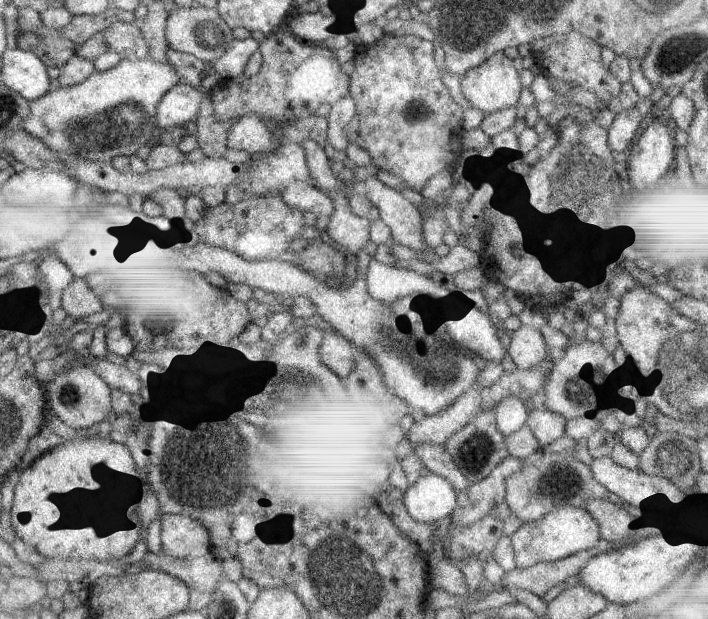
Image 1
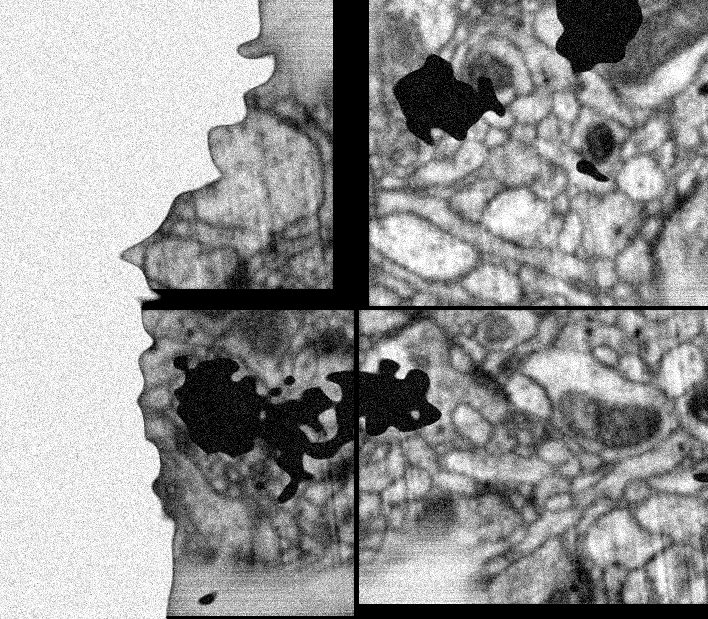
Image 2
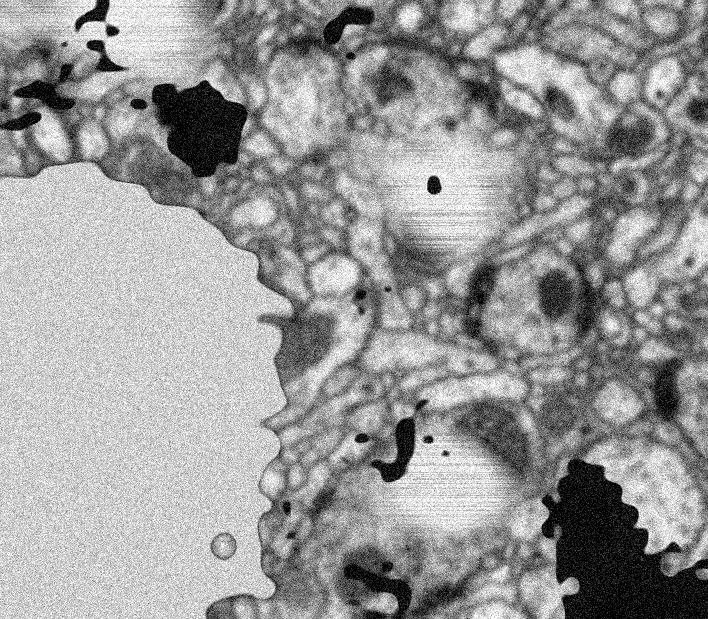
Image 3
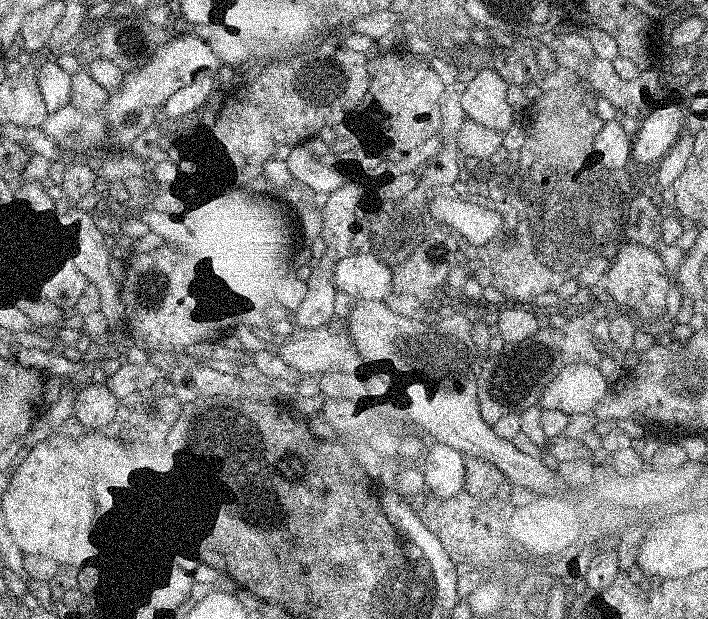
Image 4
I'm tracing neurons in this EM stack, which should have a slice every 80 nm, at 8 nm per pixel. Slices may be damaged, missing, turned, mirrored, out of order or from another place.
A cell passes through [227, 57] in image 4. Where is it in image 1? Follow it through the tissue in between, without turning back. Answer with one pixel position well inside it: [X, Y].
[200, 32]

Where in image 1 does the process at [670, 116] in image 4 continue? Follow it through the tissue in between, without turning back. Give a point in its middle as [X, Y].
[649, 158]

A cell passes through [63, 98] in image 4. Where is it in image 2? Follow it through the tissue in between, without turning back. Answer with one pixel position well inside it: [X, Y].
[682, 367]

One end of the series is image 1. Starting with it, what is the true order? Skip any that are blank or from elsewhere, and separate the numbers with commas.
1, 2, 3, 4

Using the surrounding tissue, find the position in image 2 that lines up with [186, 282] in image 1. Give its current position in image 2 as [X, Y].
[525, 576]

